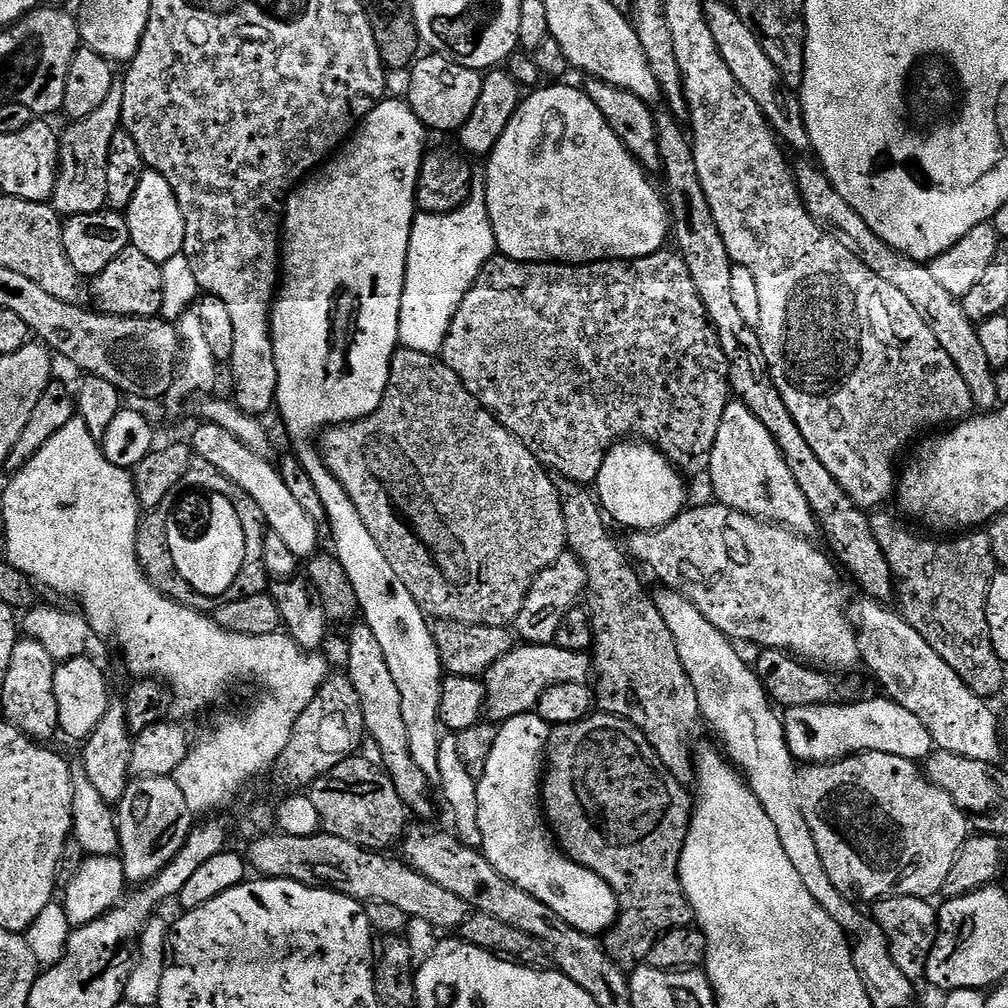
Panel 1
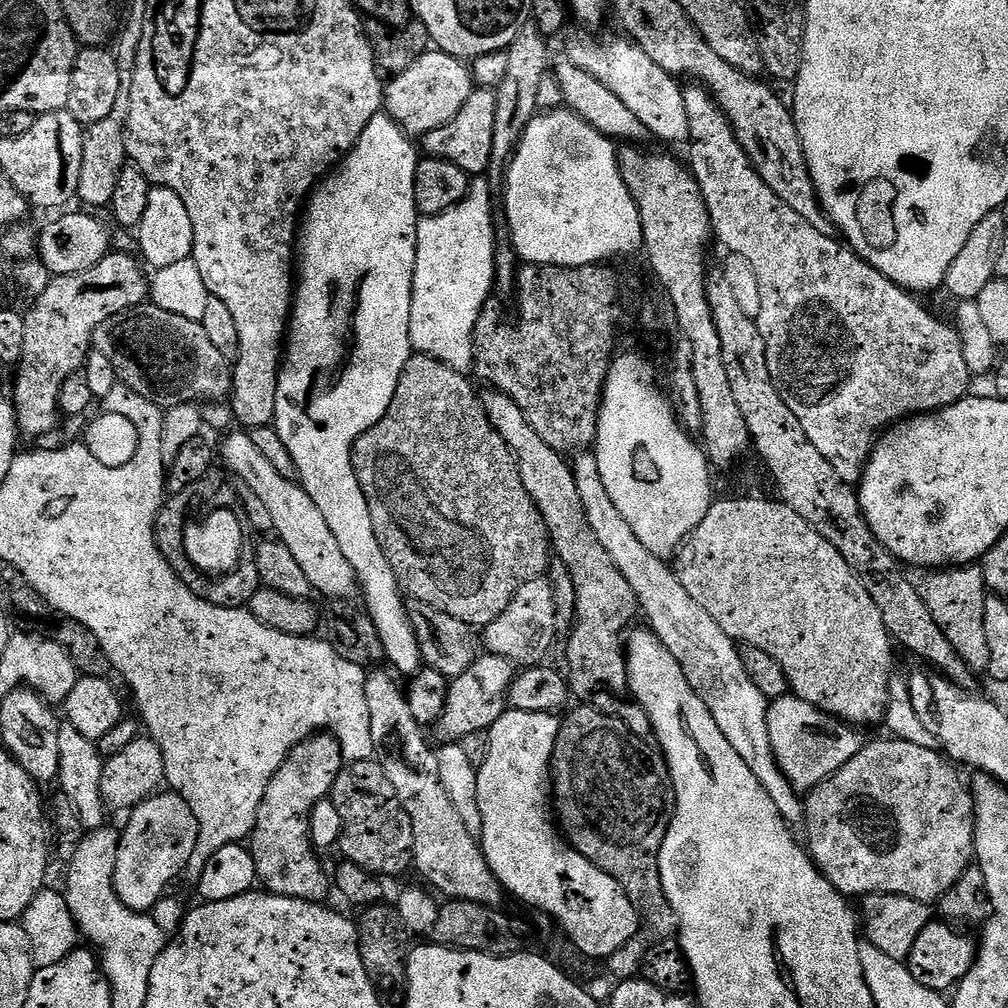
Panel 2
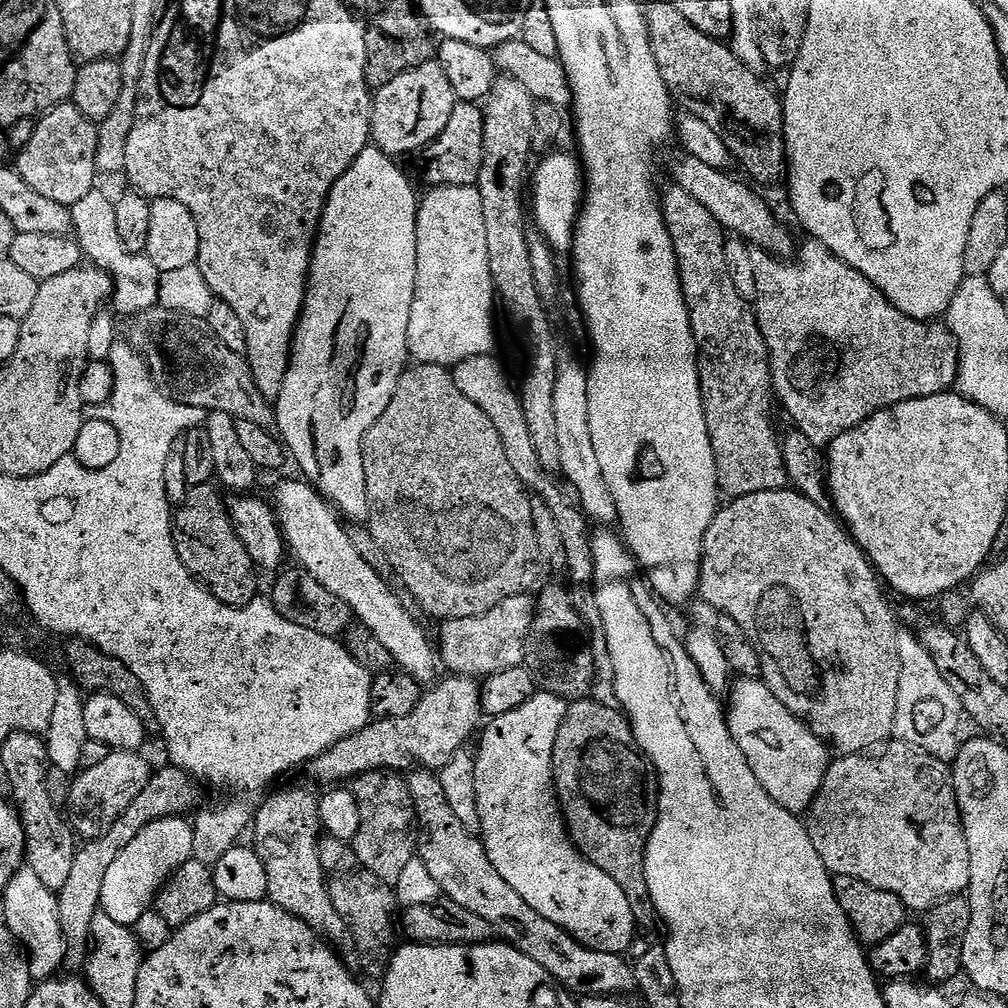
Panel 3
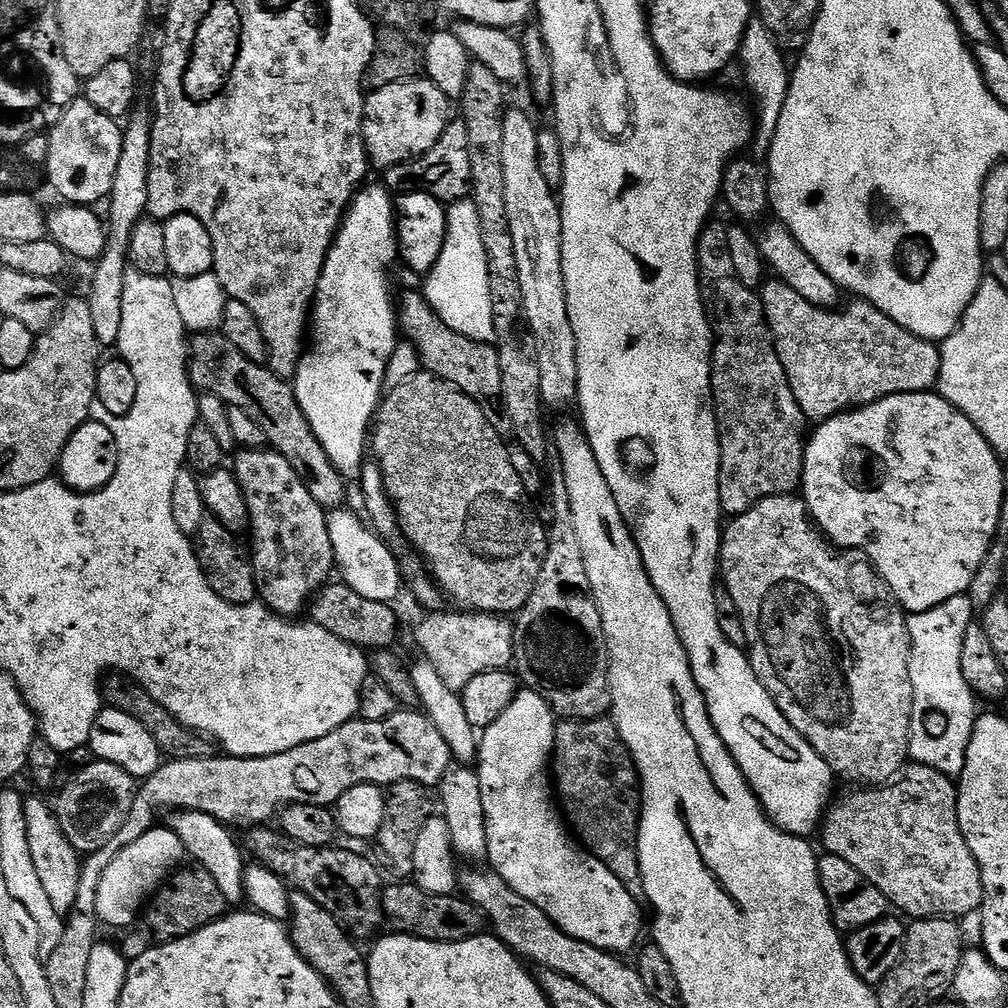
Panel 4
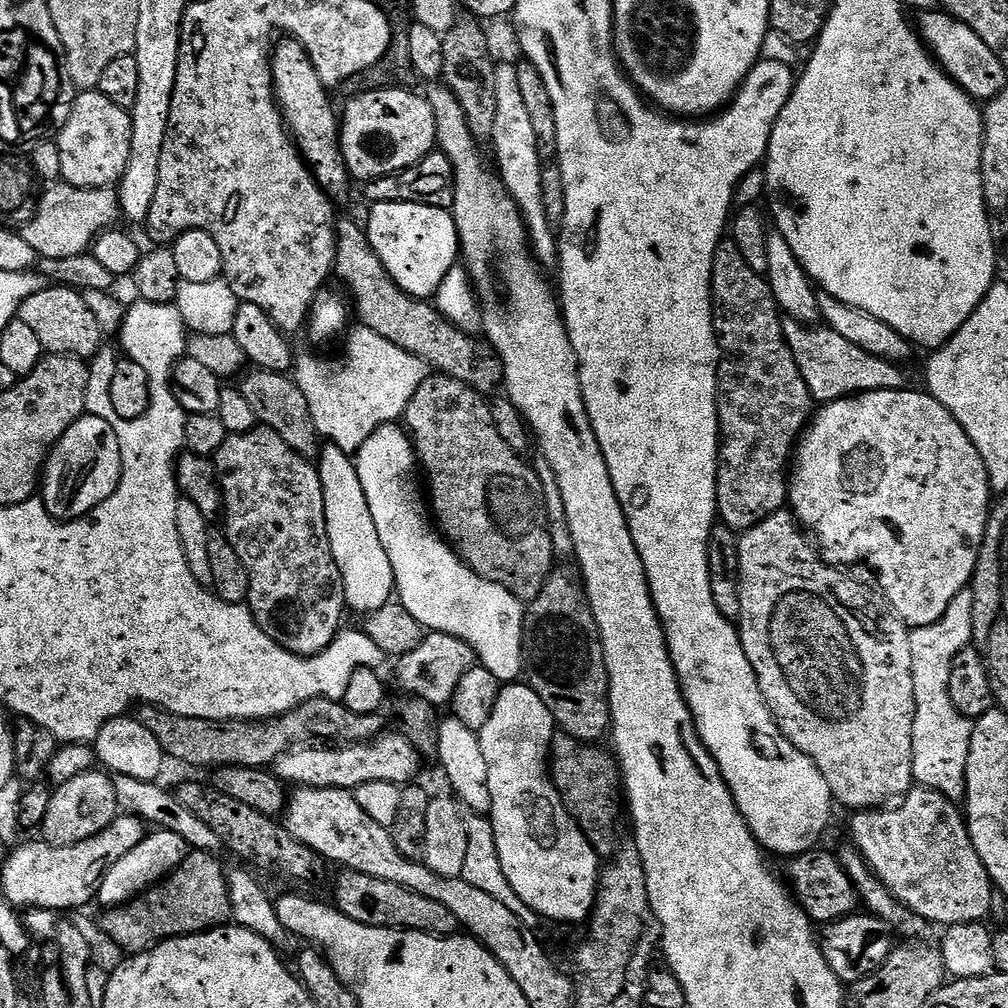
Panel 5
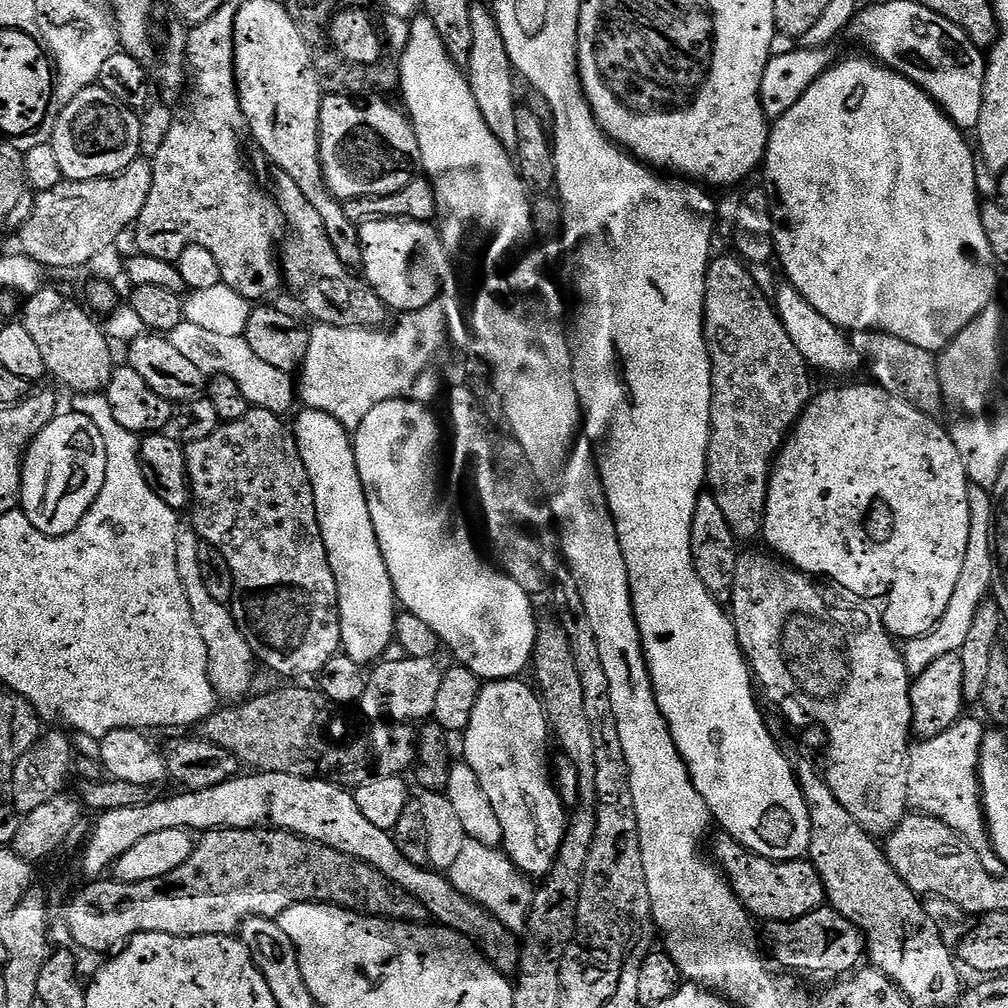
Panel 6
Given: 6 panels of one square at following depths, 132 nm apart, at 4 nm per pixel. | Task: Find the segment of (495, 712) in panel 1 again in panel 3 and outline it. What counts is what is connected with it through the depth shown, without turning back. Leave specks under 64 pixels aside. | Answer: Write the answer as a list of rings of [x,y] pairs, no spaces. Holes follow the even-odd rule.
[[[449,675],[447,679],[429,687],[421,695],[418,706],[414,706],[406,718],[373,719],[368,727],[323,752],[311,761],[313,778],[328,784],[324,786],[336,786],[365,776],[368,772],[404,770],[400,768],[411,769],[413,766],[420,770],[439,770],[447,766],[465,747],[464,743],[472,735],[477,735],[482,724],[481,681],[470,676]]]

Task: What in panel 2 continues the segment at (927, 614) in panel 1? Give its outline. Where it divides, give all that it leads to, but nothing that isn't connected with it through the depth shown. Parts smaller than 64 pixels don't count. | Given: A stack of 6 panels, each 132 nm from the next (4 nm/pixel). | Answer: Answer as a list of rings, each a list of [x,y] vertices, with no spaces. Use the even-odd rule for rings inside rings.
[[[953,566],[939,570],[928,570],[918,580],[920,597],[926,602],[926,610],[938,622],[938,630],[946,634],[950,646],[970,666],[980,674],[987,669],[990,652],[986,647],[986,630],[983,629],[982,614],[986,610],[986,598],[990,595],[984,586],[984,575],[979,566]]]

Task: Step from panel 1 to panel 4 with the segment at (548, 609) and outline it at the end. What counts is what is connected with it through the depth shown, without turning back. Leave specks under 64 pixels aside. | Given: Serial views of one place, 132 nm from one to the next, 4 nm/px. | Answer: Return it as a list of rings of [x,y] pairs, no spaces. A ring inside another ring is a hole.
[[[432,610],[416,628],[416,644],[420,647],[419,655],[434,666],[438,678],[450,686],[450,690],[460,693],[478,674],[490,670],[507,669],[513,663],[514,650],[513,625],[507,619],[496,614],[473,614],[468,610]]]

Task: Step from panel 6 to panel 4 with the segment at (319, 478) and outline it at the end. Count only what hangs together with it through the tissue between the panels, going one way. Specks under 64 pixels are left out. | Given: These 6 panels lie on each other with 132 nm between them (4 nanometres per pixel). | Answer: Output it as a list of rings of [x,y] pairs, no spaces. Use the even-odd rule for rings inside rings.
[[[343,507],[327,513],[328,533],[330,534],[332,549],[336,555],[336,568],[339,575],[341,572],[344,575],[341,576],[343,583],[349,584],[354,590],[358,590],[358,594],[362,594],[362,598],[370,598],[374,602],[382,602],[383,604],[392,604],[395,601],[395,596],[400,592],[400,564],[396,561],[395,554],[384,545],[387,543],[377,536],[363,519],[360,521],[354,513],[348,511],[347,507]]]

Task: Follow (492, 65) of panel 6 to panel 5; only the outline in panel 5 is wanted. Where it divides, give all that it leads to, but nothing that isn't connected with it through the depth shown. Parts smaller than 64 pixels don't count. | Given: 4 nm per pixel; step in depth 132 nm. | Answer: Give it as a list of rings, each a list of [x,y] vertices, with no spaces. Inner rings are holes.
[[[496,64],[494,74],[494,95],[497,100],[494,114],[494,130],[490,137],[490,145],[496,151],[496,164],[500,181],[504,189],[512,195],[512,200],[518,206],[520,217],[528,230],[530,251],[541,269],[555,269],[560,258],[558,232],[548,221],[544,205],[544,187],[542,186],[542,170],[544,164],[538,154],[538,138],[534,138],[534,129],[530,122],[530,114],[526,110],[522,98],[522,90],[518,87],[516,64]]]

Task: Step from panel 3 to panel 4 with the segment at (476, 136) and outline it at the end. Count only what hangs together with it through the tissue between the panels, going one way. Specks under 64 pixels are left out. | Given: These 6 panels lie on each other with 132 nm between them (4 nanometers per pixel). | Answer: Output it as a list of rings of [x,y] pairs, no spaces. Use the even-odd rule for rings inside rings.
[[[453,119],[438,138],[438,142],[424,156],[417,156],[407,164],[396,164],[393,168],[383,169],[383,187],[389,193],[403,194],[406,192],[421,192],[430,194],[441,204],[447,206],[457,200],[469,199],[472,190],[470,178],[470,141],[466,135],[466,126],[463,119]]]

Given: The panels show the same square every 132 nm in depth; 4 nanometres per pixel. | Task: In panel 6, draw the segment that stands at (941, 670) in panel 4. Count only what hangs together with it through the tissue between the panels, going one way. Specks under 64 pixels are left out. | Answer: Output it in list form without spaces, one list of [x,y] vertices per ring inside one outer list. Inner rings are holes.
[[[973,484],[969,485],[968,488],[970,490],[971,536],[962,576],[958,580],[954,597],[950,600],[948,612],[936,628],[927,635],[911,640],[905,645],[904,653],[907,668],[914,676],[925,672],[943,654],[957,652],[964,648],[974,620],[977,618],[977,613],[984,602],[989,599],[992,584],[996,582],[998,570],[995,559],[996,504],[989,489]],[[961,719],[950,730],[915,745],[912,787],[915,803],[920,803],[919,811],[923,815],[946,822],[946,826],[953,828],[973,848],[984,850],[990,844],[980,790],[980,748],[986,739],[986,728],[968,719]]]

